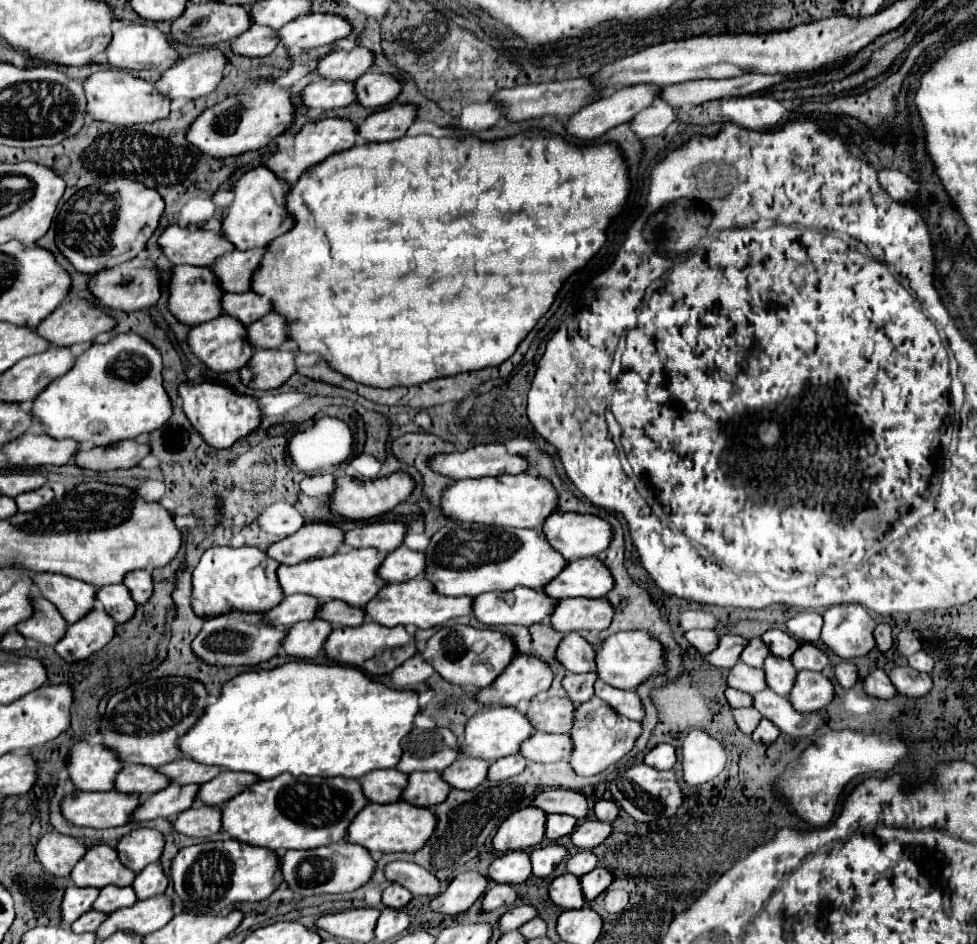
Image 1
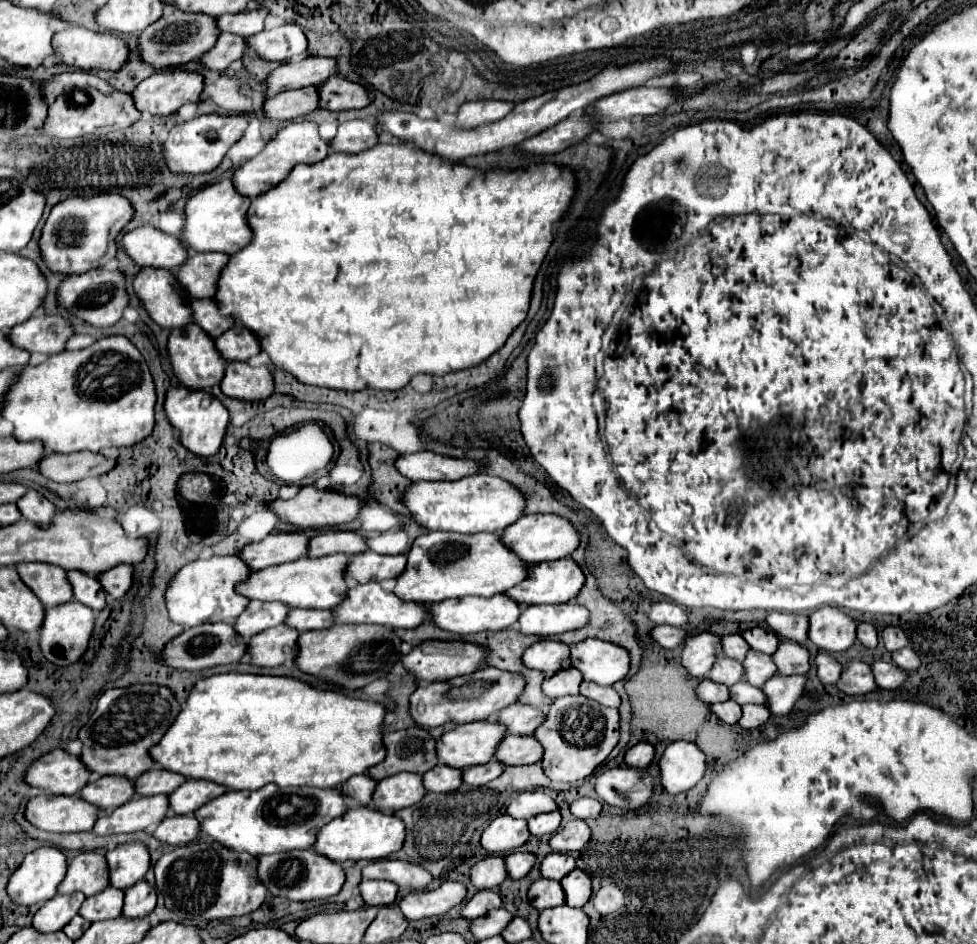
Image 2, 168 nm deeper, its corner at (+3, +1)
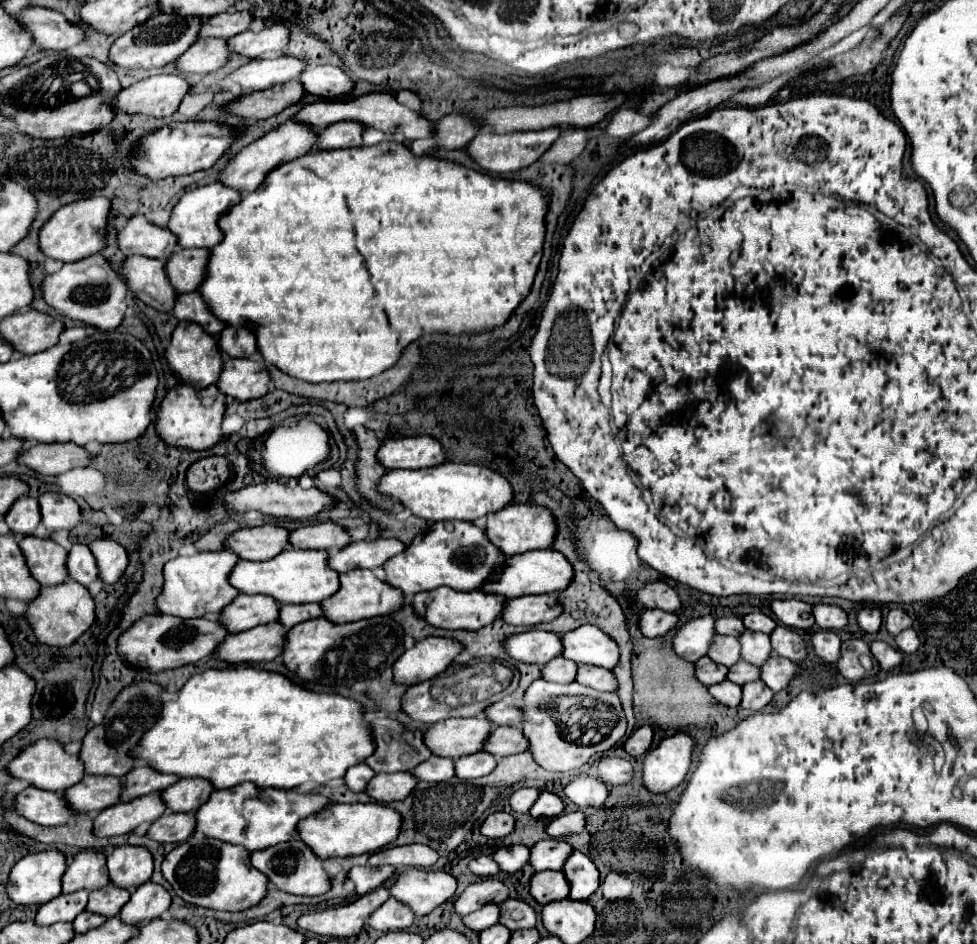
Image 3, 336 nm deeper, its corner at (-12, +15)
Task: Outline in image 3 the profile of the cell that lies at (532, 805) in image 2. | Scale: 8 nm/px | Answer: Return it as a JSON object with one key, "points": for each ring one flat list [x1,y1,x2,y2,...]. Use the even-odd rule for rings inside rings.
{"points":[[520,788,516,792,512,792,510,796,510,806,514,812,518,814,524,814,524,812,530,812,532,804,536,802,536,798,540,796,540,788]]}

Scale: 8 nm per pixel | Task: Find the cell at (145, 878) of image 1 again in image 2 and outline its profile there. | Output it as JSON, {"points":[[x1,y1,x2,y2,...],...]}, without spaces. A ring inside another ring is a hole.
{"points":[[141,880,125,892,125,906,121,916,127,916,127,918,149,916,155,910,155,902,157,902,155,890,145,880]]}

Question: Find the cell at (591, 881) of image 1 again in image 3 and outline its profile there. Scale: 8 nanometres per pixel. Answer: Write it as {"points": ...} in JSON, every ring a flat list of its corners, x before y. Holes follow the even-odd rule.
{"points":[[572,852,572,856,566,860,562,872,566,874,566,880,570,882,572,900,588,900,600,886,598,868,582,852]]}

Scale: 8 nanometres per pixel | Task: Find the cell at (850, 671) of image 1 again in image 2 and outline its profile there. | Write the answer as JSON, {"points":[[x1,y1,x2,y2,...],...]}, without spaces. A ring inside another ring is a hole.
{"points":[[827,652,815,656,815,666,817,666,817,676,823,684,835,684,841,676,841,664]]}

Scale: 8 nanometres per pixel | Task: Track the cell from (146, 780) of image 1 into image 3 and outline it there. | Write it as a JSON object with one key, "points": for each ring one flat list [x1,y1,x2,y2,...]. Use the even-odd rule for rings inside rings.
{"points":[[84,776,78,784,64,790,68,804,80,814,94,814,120,802,124,780,116,776]]}

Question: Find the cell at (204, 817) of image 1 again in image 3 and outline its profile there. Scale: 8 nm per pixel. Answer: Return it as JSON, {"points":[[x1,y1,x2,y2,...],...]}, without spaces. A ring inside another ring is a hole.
{"points":[[166,810,164,816,154,820,148,830,148,836,156,842,184,842,196,830,196,816,192,812,180,814]]}

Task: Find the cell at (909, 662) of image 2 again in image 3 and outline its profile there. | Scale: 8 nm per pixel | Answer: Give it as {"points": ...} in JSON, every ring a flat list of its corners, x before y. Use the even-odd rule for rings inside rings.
{"points":[[908,628,908,630,904,630,904,632,900,632,900,634,896,636,896,644,898,644,898,648,900,648,902,652,912,654,912,652,916,652,916,650,918,650,920,640,918,640,916,632,914,632,912,628]]}

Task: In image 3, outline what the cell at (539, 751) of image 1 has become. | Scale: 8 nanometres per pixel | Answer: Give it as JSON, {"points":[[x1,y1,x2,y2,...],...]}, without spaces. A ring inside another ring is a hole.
{"points":[[496,726,484,750,494,752,494,756,500,758,500,756,512,756,512,754,526,752,528,746,530,746,528,738,524,736,520,726]]}

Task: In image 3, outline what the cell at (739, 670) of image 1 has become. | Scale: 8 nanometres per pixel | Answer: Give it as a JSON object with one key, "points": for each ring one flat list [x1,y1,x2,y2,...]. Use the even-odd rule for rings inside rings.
{"points":[[716,636,714,644,712,644,712,652,708,652,708,656,718,662,718,664,724,664,724,666,734,666,736,662,742,660,742,654,740,654,740,642,738,638,734,636]]}

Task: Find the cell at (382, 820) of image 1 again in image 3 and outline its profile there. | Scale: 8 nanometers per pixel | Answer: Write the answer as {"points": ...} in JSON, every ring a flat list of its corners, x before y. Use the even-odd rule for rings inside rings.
{"points":[[366,802,366,804,332,804,320,810,316,816,308,816,300,822,300,838,314,852,320,852,320,858,332,856,356,856,366,852,376,852,382,846,392,844,402,828,402,816,398,810,386,804]]}

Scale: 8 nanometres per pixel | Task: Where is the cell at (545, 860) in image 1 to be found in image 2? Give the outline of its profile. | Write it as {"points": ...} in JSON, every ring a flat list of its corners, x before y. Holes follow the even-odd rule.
{"points":[[511,852,505,856,505,868,509,870,509,878,523,878,535,864,535,856,529,852]]}

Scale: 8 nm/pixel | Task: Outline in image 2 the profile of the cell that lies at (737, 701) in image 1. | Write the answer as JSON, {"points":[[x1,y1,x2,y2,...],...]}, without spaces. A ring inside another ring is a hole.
{"points":[[701,680,695,690,697,690,697,696,707,704,729,700,729,688,723,684,717,684,713,680]]}

